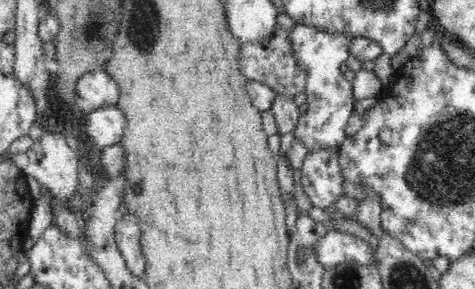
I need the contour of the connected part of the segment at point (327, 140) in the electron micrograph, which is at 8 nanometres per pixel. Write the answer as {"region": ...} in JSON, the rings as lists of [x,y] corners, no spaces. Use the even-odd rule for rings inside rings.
{"region":[[[307,25],[293,27],[289,37],[298,66],[305,69],[305,94],[308,104],[306,114],[301,115],[297,128],[293,130],[294,140],[303,143],[307,152],[314,152],[315,149],[337,150],[347,138],[345,128],[355,106],[353,83],[343,75],[347,58],[351,56],[349,42],[353,37],[329,33]]]}

